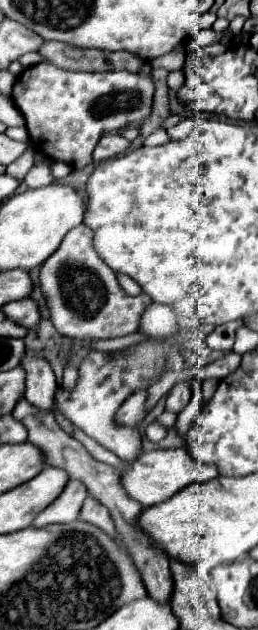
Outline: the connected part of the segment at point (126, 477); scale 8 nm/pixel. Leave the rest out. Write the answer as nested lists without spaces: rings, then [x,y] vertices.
[[[172,448],[172,450],[142,452],[128,466],[128,470],[120,476],[120,484],[132,500],[140,502],[144,508],[150,508],[150,506],[156,506],[156,504],[168,500],[170,496],[174,496],[176,492],[180,492],[182,488],[186,488],[194,482],[208,482],[216,476],[218,476],[218,472],[214,466],[204,466],[204,464],[192,460],[192,456],[188,456],[186,448]]]

